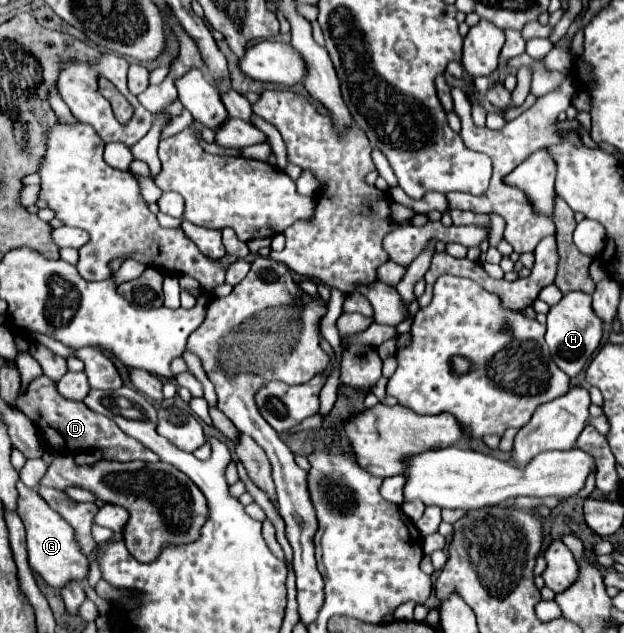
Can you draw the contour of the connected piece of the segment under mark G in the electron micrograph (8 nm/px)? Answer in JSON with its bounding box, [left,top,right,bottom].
[17,483,89,587]

